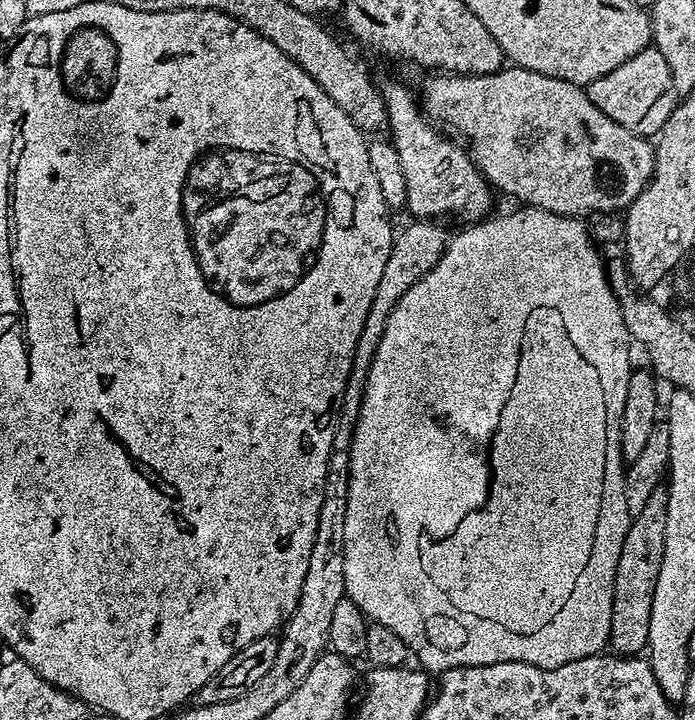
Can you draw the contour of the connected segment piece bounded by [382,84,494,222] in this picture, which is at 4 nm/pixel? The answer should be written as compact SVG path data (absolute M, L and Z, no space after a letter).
M384 84L382 91L388 111L386 128L392 131L390 139L402 158L402 171L406 173L407 211L412 211L411 215L416 218L461 216L464 222L485 219L493 211L494 189L468 155L467 147L449 138L424 115L417 97L416 100L412 97L406 85Z

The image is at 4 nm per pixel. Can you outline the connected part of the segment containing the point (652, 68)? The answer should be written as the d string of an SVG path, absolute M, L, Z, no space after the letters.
M655 46L642 49L641 52L634 54L614 70L610 70L610 74L602 74L593 84L587 85L586 91L590 102L594 102L594 106L598 106L598 110L602 110L602 114L606 114L614 122L626 126L626 130L649 138L660 133L666 118L670 118L670 114L678 103L674 82L670 78L670 66L666 66L666 58L662 58L662 54Z

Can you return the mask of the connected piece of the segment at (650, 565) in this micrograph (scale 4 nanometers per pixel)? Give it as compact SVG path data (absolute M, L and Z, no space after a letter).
M662 484L656 486L642 510L633 513L622 542L614 580L614 594L611 595L609 636L611 649L619 655L639 655L647 647L651 603L654 600L654 587L658 582L658 571L662 566L665 546L667 501L667 487Z

